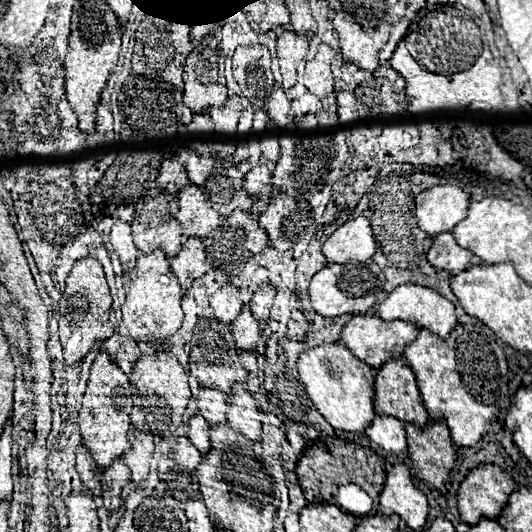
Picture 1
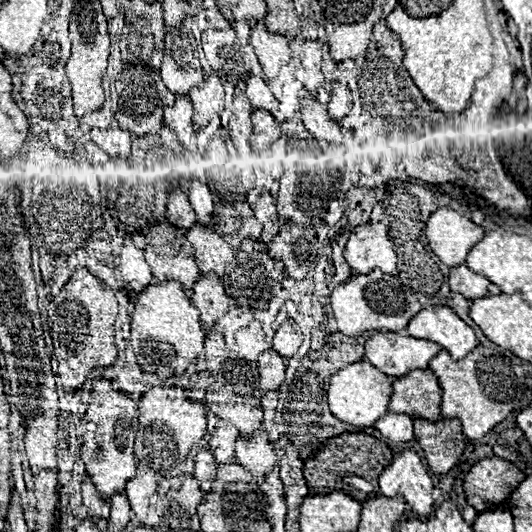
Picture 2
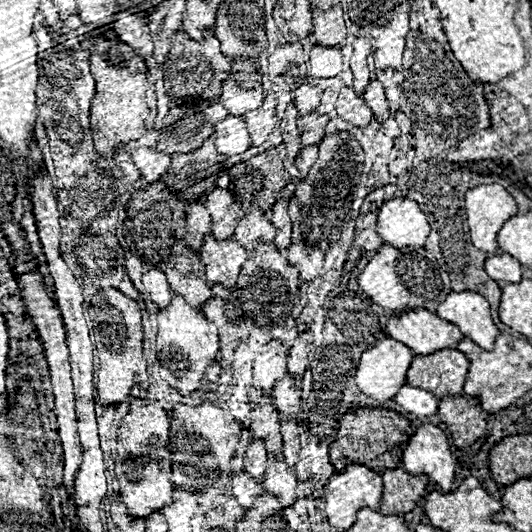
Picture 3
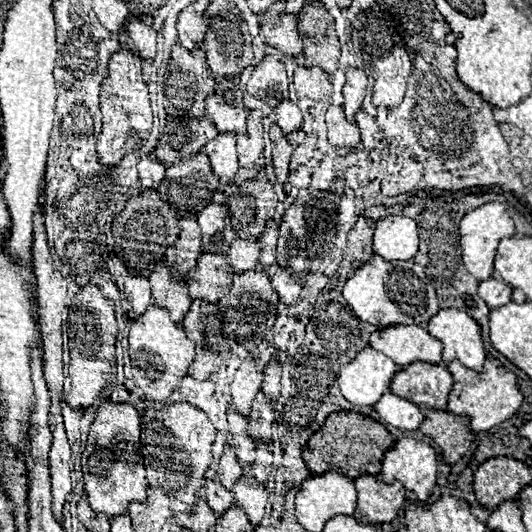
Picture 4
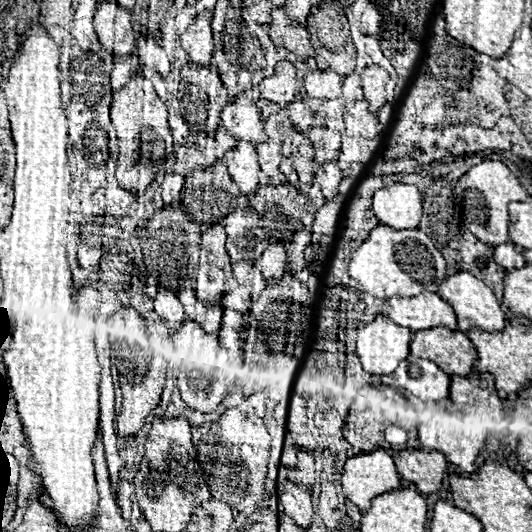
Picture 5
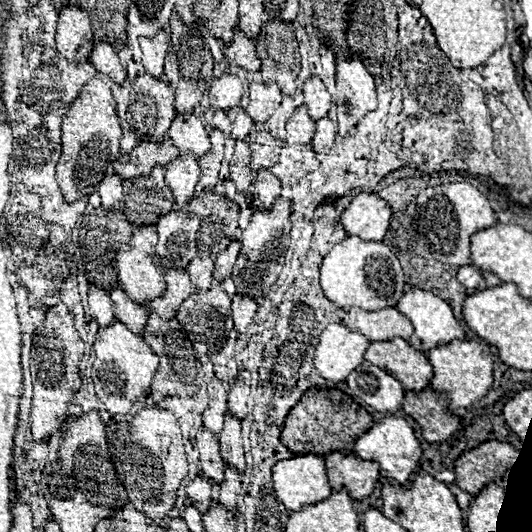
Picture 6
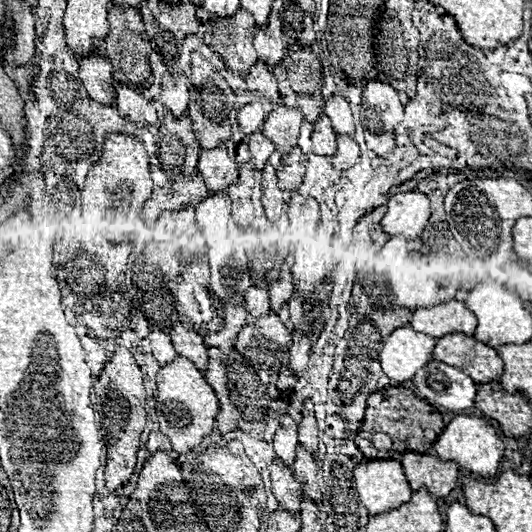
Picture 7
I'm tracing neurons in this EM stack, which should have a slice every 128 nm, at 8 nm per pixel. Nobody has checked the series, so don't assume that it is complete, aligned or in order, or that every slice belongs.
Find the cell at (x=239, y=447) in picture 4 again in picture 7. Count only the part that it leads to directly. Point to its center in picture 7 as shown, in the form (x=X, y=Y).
(x=288, y=490)

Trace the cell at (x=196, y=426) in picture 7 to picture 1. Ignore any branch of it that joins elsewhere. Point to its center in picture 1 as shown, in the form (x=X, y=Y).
(x=153, y=307)

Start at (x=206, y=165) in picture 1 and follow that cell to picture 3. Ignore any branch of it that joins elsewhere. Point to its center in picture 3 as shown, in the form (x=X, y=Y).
(x=220, y=203)

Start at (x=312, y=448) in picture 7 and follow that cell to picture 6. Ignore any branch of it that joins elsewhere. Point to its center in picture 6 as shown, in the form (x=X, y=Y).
(x=238, y=397)

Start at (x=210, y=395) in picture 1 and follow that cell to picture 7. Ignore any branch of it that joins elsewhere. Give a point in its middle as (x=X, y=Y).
(x=284, y=526)

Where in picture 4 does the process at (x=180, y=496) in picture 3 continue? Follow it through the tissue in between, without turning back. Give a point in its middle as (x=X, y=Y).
(x=148, y=516)

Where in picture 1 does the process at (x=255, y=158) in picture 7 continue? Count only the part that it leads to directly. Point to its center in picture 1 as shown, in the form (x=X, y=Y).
(x=280, y=110)

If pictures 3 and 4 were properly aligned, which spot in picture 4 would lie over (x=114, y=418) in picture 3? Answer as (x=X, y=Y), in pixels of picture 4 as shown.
(x=83, y=405)

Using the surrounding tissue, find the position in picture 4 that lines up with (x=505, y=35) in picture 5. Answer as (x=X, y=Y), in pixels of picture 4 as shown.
(x=521, y=75)

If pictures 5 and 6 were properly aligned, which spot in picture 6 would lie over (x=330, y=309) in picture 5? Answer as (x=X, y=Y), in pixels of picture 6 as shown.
(x=287, y=319)

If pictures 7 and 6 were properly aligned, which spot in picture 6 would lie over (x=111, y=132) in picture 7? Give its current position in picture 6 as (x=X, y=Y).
(x=87, y=104)

